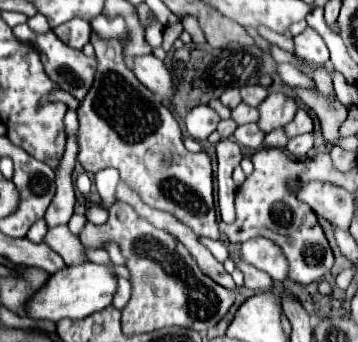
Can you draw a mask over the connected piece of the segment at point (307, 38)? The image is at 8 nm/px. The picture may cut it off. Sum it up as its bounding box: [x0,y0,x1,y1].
[294,27,330,67]

